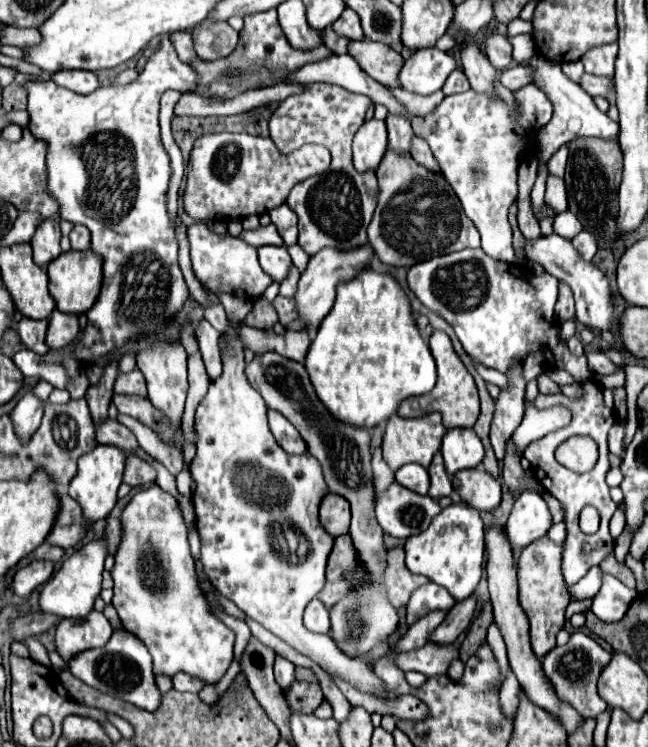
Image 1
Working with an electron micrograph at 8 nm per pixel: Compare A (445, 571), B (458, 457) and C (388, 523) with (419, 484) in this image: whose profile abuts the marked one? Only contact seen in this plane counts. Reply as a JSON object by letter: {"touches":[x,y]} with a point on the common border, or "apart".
{"A":"apart","B":"apart","C":{"touches":[410,488]}}

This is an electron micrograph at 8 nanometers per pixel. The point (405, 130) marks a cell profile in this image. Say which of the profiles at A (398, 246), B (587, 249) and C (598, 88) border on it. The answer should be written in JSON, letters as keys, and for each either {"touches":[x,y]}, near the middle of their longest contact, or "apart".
{"A":{"touches":[398,153]},"B":"apart","C":"apart"}

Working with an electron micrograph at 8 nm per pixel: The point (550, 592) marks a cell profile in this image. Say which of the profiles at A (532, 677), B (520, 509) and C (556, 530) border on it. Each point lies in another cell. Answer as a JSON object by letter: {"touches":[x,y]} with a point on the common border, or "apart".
{"A":{"touches":[525,613]},"B":{"touches":[533,541]},"C":{"touches":[553,540]}}

